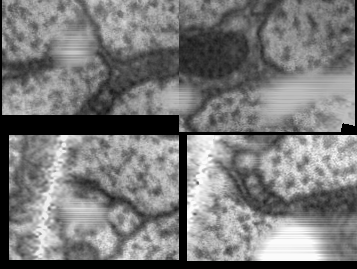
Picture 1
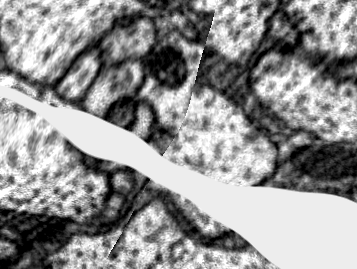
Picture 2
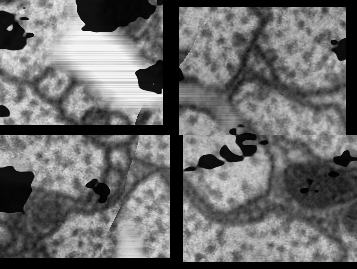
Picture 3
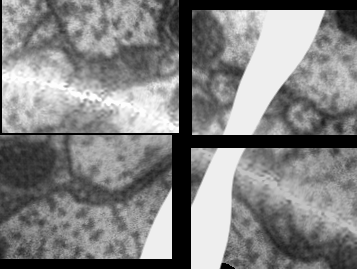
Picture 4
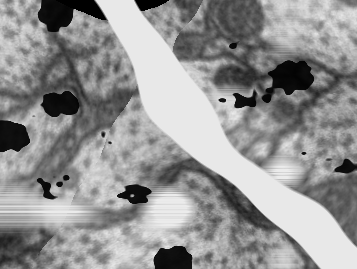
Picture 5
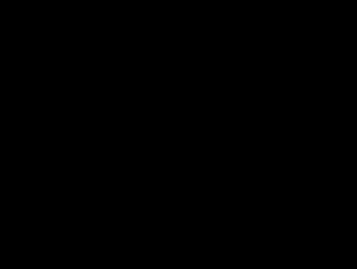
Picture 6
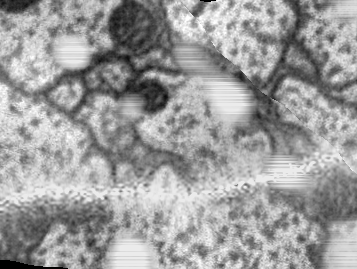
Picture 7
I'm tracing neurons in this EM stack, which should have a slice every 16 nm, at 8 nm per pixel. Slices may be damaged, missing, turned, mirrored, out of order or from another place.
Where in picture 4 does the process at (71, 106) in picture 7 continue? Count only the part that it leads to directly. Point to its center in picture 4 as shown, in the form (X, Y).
(302, 118)

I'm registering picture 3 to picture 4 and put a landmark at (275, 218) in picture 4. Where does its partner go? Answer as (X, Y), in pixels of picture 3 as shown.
(119, 173)

